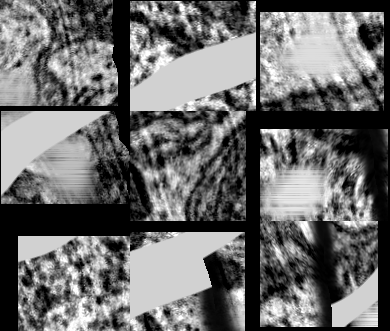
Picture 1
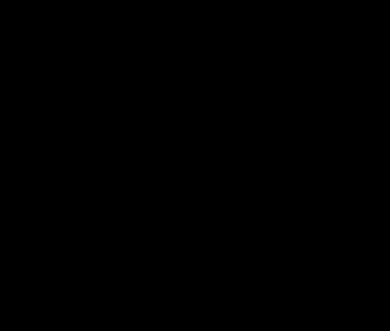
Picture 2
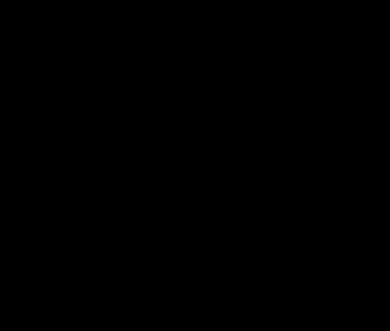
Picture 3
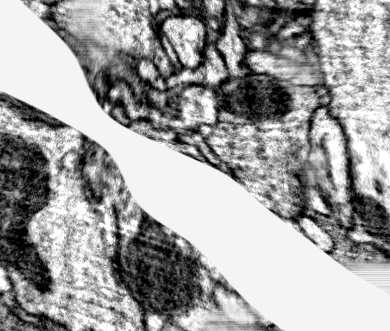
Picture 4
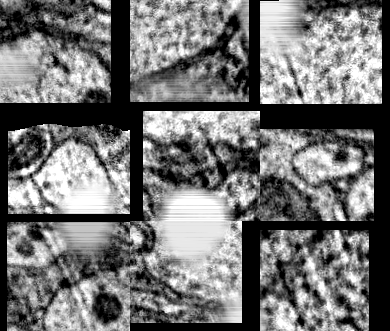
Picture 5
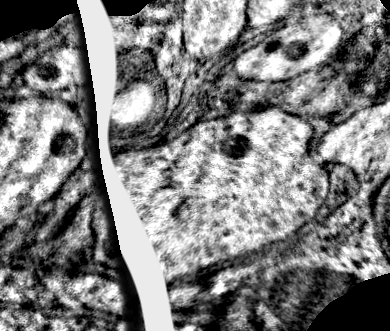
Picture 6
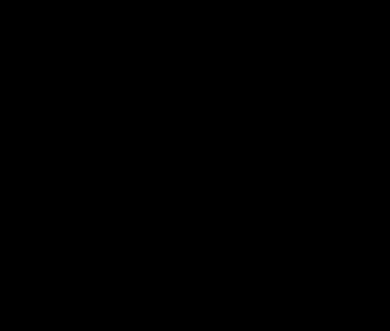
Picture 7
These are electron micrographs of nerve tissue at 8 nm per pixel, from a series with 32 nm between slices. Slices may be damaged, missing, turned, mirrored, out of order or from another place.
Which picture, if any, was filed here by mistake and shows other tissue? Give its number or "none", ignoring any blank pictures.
4

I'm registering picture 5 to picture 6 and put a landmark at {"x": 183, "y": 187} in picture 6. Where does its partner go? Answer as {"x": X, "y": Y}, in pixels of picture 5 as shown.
{"x": 28, "y": 98}

